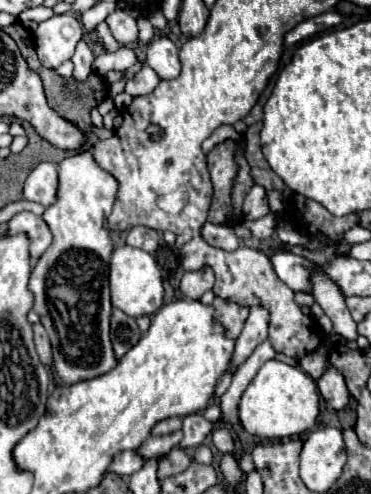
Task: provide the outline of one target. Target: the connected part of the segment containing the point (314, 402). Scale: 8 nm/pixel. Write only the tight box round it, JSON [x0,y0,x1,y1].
[239,360,319,440]

